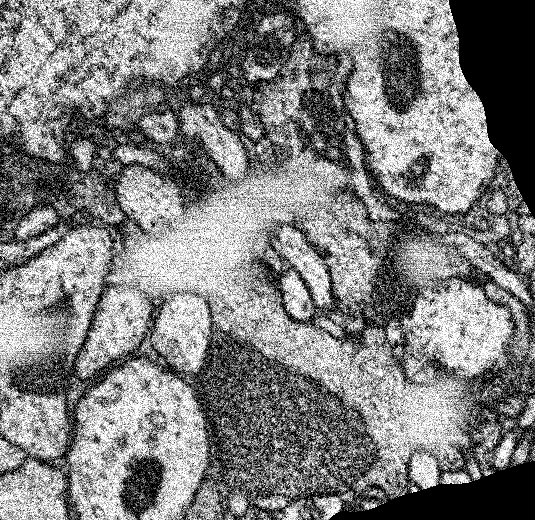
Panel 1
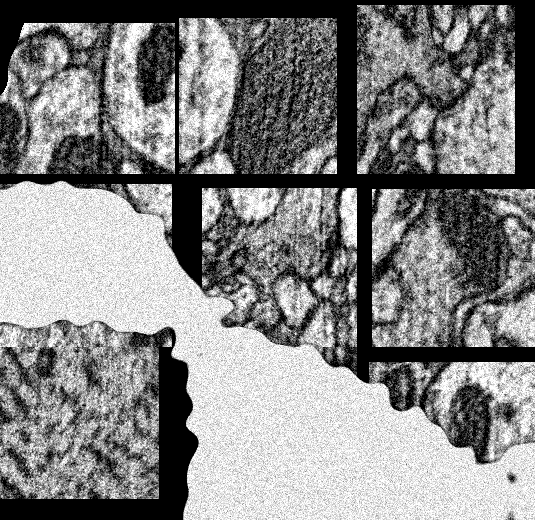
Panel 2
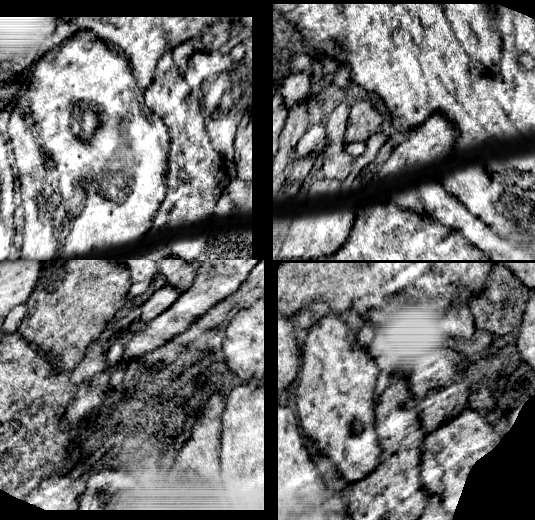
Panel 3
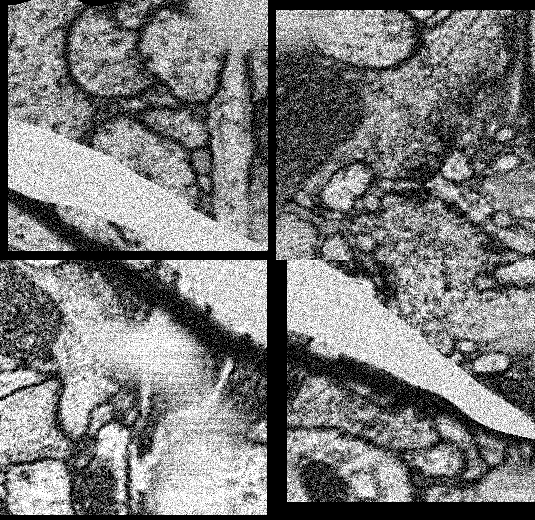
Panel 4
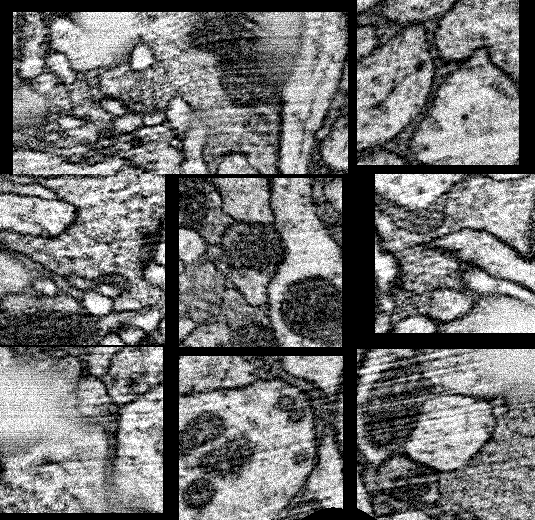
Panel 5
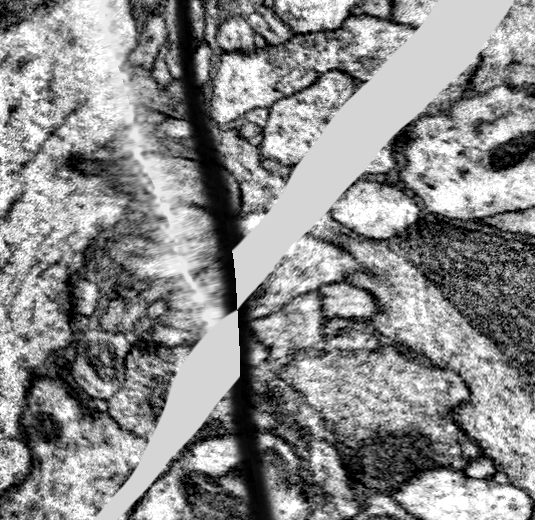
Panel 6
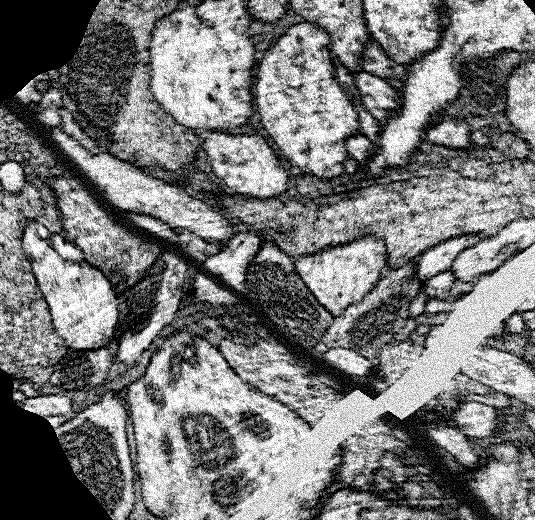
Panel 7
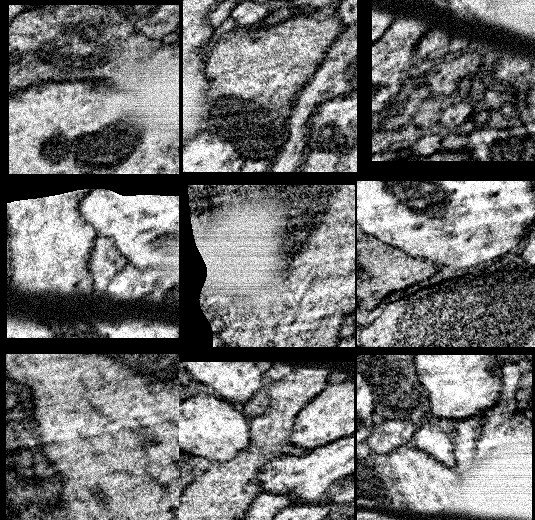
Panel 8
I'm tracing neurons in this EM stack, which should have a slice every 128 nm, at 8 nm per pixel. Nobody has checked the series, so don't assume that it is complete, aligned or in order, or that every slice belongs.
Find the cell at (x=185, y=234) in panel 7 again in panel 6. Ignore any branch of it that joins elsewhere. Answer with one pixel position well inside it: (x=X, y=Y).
(x=296, y=327)

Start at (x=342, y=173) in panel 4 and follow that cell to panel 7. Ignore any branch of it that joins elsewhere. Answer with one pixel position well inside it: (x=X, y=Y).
(x=490, y=254)

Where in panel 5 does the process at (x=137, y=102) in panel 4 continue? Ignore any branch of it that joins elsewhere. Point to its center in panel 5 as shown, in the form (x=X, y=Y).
(x=384, y=33)

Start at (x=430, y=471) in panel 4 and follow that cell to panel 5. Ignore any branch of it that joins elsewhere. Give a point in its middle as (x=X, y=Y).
(x=93, y=402)

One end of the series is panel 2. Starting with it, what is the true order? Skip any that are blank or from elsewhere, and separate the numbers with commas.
2, 1, 8, 6, 3, 7, 5, 4

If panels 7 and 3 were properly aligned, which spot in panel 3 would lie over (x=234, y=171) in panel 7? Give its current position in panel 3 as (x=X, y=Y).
(x=238, y=340)

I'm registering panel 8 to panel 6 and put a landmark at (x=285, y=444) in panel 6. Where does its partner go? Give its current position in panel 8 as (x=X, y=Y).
(x=314, y=108)

